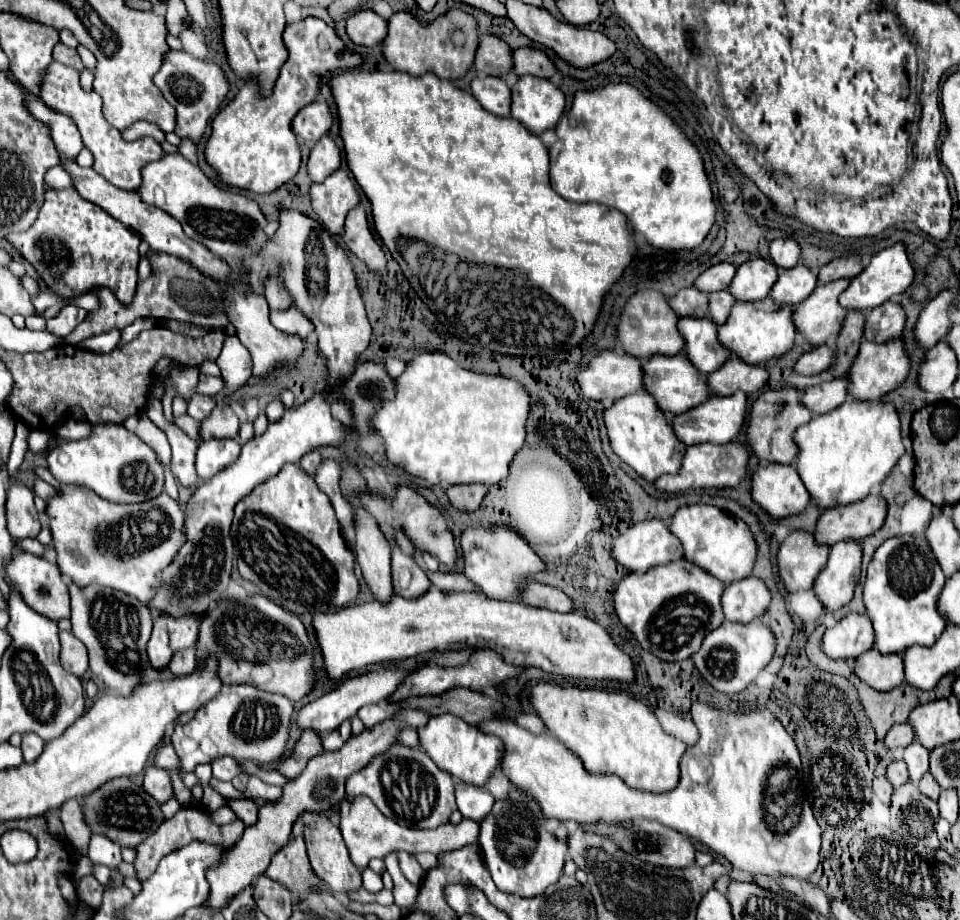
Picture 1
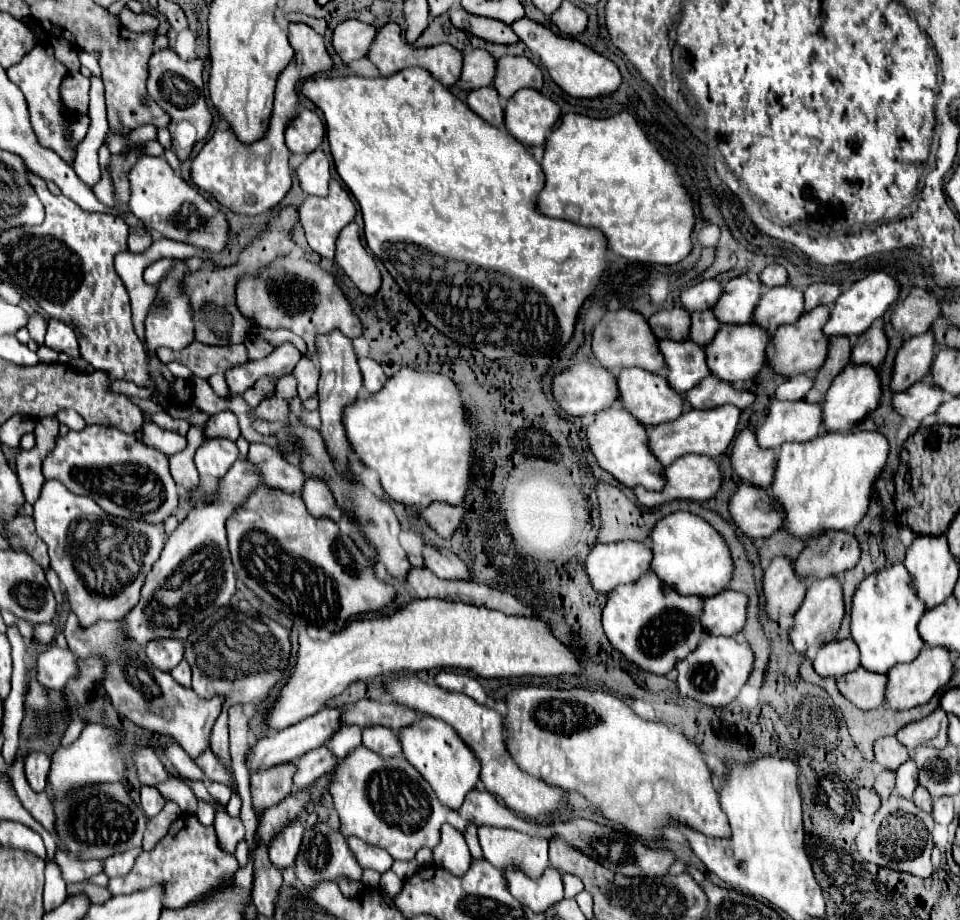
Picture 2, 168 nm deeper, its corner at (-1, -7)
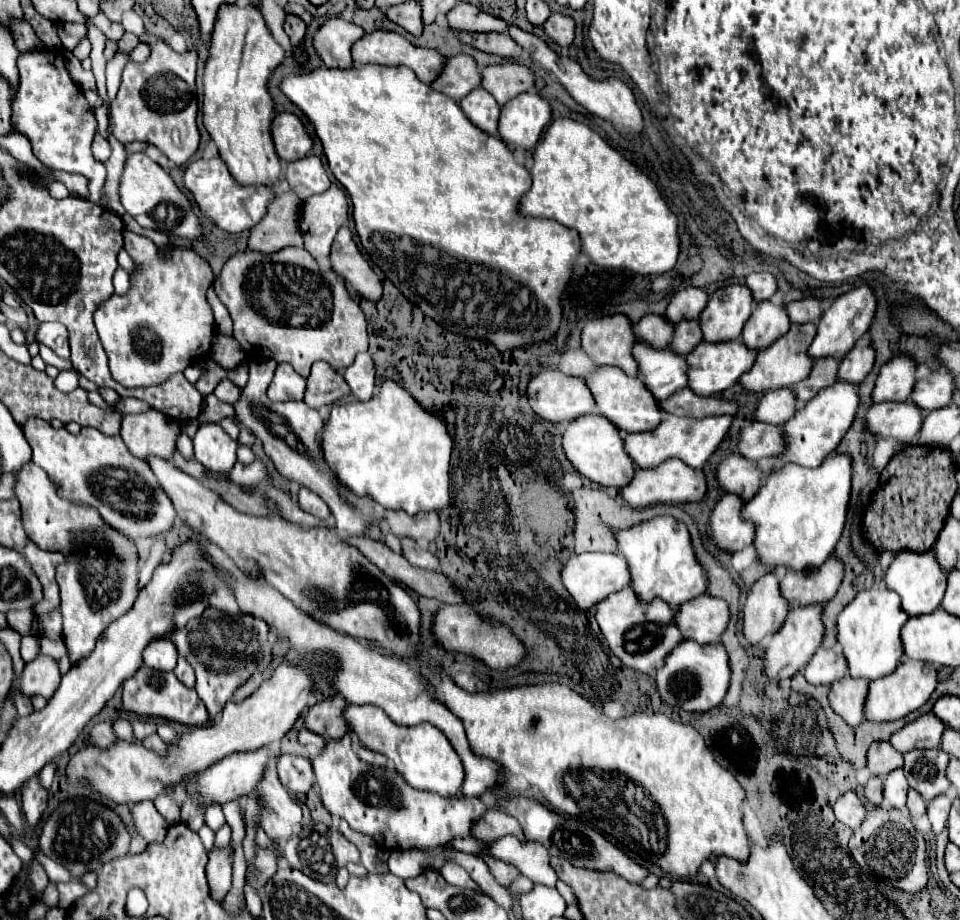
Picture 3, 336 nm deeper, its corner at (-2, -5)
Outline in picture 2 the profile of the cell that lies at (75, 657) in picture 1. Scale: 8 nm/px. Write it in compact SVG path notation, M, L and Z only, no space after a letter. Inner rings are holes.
M49 648L37 658L37 682L47 690L61 690L77 674L77 660L71 650Z

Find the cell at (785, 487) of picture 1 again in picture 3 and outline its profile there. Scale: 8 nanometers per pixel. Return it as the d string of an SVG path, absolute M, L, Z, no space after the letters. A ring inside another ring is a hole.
M724 494L710 516L710 534L716 546L728 552L738 552L754 542L754 526L742 522L742 498Z

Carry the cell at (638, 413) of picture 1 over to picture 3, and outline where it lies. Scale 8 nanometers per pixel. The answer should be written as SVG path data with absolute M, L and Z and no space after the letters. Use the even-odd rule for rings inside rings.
M588 414L570 422L570 426L564 432L562 444L566 456L578 468L578 472L600 486L610 486L620 490L622 486L630 484L630 478L634 478L636 468L634 462L630 462L626 448L622 446L620 430L608 418L600 418L600 414Z

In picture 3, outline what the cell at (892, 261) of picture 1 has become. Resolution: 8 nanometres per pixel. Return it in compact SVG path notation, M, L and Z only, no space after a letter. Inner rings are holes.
M868 284L856 286L852 290L848 290L846 294L838 296L832 306L822 314L820 322L818 322L818 332L814 336L814 342L808 348L808 354L812 358L822 358L822 356L836 356L842 358L846 352L850 352L850 348L856 344L856 340L868 332L874 316L876 316L876 296L874 296L874 288L870 288Z

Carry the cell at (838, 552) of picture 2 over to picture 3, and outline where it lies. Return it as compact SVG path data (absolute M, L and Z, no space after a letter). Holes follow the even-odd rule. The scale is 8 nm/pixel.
M830 556L818 570L810 574L794 574L788 570L780 582L782 596L790 602L790 608L806 606L812 602L828 602L840 588L844 578L844 562L838 556Z

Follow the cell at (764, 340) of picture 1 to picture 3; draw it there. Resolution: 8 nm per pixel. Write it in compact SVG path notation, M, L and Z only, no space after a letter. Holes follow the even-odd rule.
M730 340L730 342L702 342L700 346L696 346L688 356L688 386L700 394L700 396L712 396L718 392L724 392L728 388L732 388L736 384L736 380L750 370L750 366L754 364L756 358L756 350L746 350L746 346L742 346L742 340Z

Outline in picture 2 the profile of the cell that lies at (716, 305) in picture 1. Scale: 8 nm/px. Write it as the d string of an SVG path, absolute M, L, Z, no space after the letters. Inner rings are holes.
M705 310L705 312L693 312L691 314L691 328L689 328L689 338L703 346L709 344L709 340L717 334L721 324L717 324L717 320L713 320L713 312Z

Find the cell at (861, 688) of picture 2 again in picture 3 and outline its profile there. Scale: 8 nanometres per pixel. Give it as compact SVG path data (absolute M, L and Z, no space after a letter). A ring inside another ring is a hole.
M842 678L838 682L832 682L830 686L830 704L832 710L838 712L850 726L858 726L864 720L862 706L866 702L870 682L866 678Z

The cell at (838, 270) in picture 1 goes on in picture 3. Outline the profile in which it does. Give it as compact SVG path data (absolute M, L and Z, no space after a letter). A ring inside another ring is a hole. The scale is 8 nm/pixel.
M808 296L808 298L802 298L802 300L796 300L796 302L790 302L786 306L788 310L788 316L790 316L790 322L798 322L798 324L804 324L804 322L818 322L820 316L822 316L822 306L820 306L820 298L814 298L814 296Z

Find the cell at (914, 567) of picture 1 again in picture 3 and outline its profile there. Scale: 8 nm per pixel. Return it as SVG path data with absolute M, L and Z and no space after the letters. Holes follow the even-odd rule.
M868 588L868 590L858 592L858 596L840 612L838 622L836 622L838 642L848 660L852 678L876 680L894 672L894 666L898 666L900 658L904 656L900 630L904 622L908 622L908 618L910 616L902 612L902 602L898 594L894 594L894 590Z

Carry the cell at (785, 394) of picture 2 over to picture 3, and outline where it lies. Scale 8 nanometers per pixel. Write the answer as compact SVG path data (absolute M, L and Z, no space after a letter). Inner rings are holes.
M792 388L770 390L760 398L756 418L770 424L788 422L796 414L796 394Z

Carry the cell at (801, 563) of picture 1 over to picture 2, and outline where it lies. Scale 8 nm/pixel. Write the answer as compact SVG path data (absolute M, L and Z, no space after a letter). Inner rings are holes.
M779 556L773 558L769 568L763 572L763 596L765 596L765 614L769 620L779 622L781 618L793 616L801 606L801 600L807 592L807 584L801 584L793 576L793 562Z

